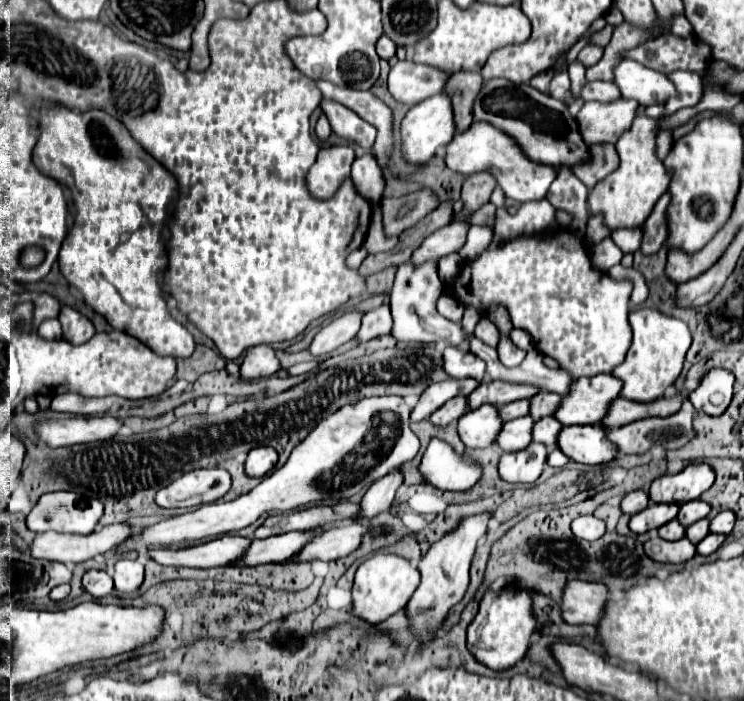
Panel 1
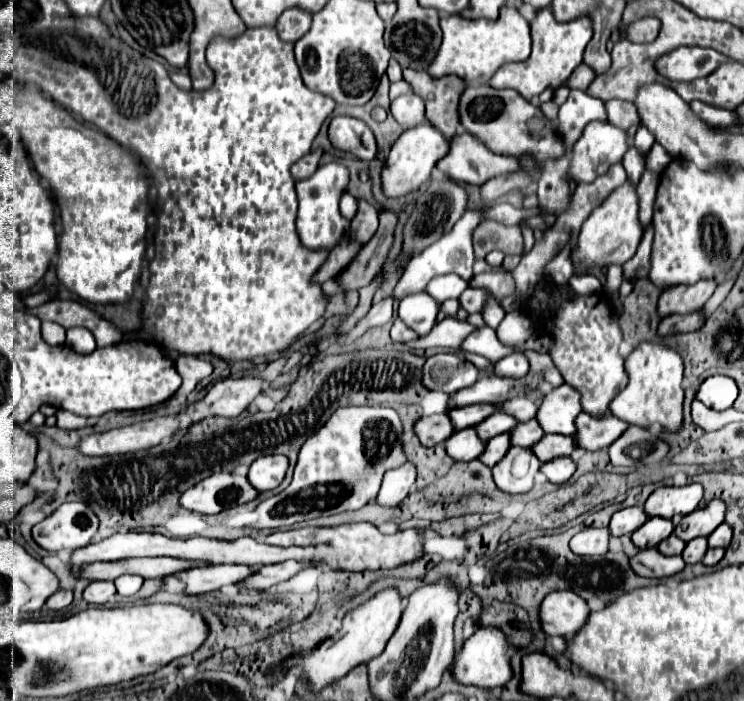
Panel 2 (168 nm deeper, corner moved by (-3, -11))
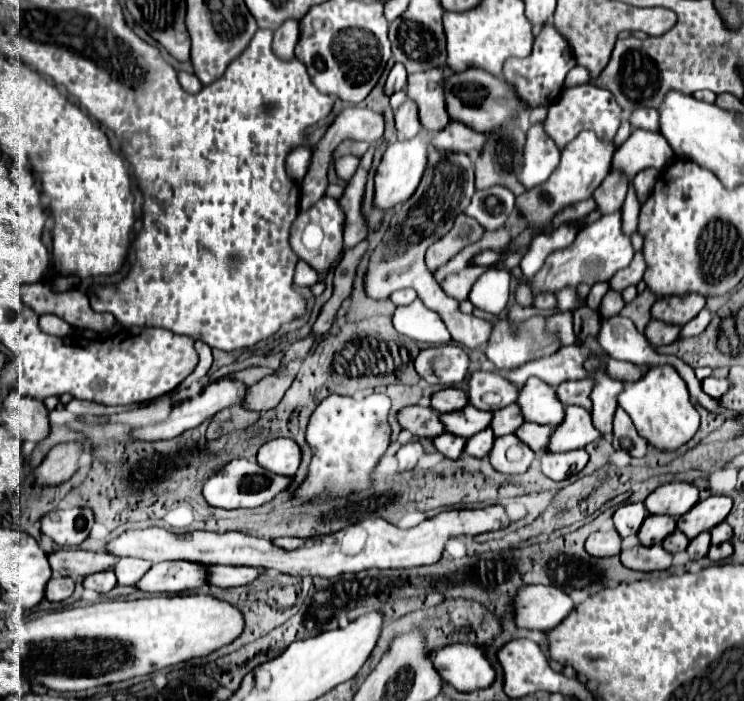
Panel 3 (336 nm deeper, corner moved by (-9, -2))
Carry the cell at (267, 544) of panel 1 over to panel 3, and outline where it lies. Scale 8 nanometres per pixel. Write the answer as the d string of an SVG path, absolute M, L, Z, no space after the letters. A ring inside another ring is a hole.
M168 560L152 564L136 584L144 592L186 592L208 584L208 566L190 560Z

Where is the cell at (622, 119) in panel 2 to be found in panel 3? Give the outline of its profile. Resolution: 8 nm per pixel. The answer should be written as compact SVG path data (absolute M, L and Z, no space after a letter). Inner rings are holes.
M636 108L628 114L628 122L634 128L658 130L658 110L654 110L654 108Z

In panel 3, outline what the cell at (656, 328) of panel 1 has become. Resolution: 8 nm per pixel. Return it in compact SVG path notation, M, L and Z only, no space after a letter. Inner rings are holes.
M670 364L650 366L640 380L626 384L624 390L618 394L618 404L632 418L638 434L660 450L676 450L678 446L686 444L700 426L700 416L690 402L686 382Z

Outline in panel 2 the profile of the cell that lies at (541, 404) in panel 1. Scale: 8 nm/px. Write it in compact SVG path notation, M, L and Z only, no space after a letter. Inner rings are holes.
M520 395L520 397L500 403L500 411L512 415L518 421L528 421L528 419L534 419L534 415L536 415L536 403L530 401L528 397Z

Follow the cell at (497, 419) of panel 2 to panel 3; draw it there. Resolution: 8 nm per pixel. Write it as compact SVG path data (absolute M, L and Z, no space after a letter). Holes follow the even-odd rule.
M466 406L466 410L458 410L458 414L442 414L442 422L446 422L446 432L472 438L482 432L492 422L490 410L478 410L474 406Z

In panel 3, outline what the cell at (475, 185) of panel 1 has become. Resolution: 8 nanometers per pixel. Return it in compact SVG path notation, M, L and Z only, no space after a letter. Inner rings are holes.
M536 122L526 132L524 164L518 172L518 180L526 188L544 184L560 162L560 150L554 140L546 134L544 122Z

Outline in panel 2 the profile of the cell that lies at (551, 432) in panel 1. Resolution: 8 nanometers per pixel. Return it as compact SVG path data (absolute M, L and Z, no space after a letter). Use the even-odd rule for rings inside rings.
M530 419L528 423L516 423L516 427L508 433L512 437L512 445L520 445L520 447L532 447L544 435L536 419Z

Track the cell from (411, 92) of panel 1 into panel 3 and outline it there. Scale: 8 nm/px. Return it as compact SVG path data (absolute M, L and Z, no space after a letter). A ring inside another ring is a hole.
M406 98L406 102L396 110L396 130L398 130L398 140L412 138L418 134L422 128L420 118L418 118L418 106L414 100Z

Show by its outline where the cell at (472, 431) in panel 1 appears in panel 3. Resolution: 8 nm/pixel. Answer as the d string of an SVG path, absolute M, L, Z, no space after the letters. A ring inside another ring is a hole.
M450 432L446 434L440 434L438 438L434 438L434 446L446 456L446 458L460 458L460 454L464 452L464 446L466 446L466 438L462 436L454 436Z

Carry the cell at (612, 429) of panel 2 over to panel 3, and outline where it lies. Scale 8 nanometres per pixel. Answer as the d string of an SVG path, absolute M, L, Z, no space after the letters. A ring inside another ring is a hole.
M568 406L562 426L554 428L554 438L546 450L550 452L568 452L584 448L602 438L602 432L594 428L592 416L582 406Z

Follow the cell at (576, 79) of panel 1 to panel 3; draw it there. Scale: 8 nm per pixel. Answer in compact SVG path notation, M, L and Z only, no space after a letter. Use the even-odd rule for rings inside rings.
M580 84L564 90L558 102L548 106L548 116L544 126L548 136L556 142L556 146L564 150L564 146L572 142L582 130L594 130L596 134L602 134L602 138L614 138L616 130L620 128L620 120L622 120L620 116L622 116L622 108L608 90L598 88L594 84Z

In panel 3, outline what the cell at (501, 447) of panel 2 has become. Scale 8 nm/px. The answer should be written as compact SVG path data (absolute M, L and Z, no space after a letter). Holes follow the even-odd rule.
M490 428L482 430L474 438L468 438L466 442L466 454L476 456L476 458L486 458L494 446L494 432Z

